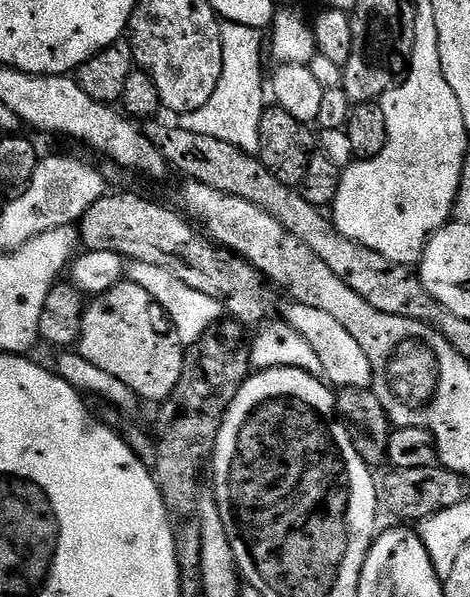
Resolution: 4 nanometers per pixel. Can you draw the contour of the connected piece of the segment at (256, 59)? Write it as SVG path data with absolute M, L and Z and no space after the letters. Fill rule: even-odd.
M222 21L222 50L224 51L224 71L212 99L191 113L183 113L180 124L184 131L196 131L196 135L212 135L212 139L224 139L245 153L257 154L260 147L260 119L262 102L262 49L264 53L264 33L261 29L244 27L244 23Z

